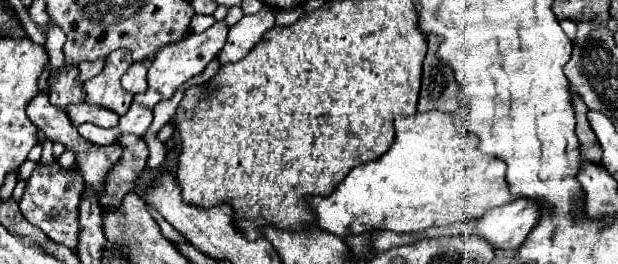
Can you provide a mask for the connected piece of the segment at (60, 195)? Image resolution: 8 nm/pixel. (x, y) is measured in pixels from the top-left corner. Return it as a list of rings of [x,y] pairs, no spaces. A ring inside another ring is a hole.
[[[54,162],[52,166],[38,164],[36,172],[28,180],[28,188],[20,200],[20,210],[26,216],[28,222],[38,226],[48,238],[52,238],[58,244],[64,244],[68,248],[76,248],[78,242],[78,204],[80,194],[84,190],[84,180],[78,174],[78,170],[64,170]]]

